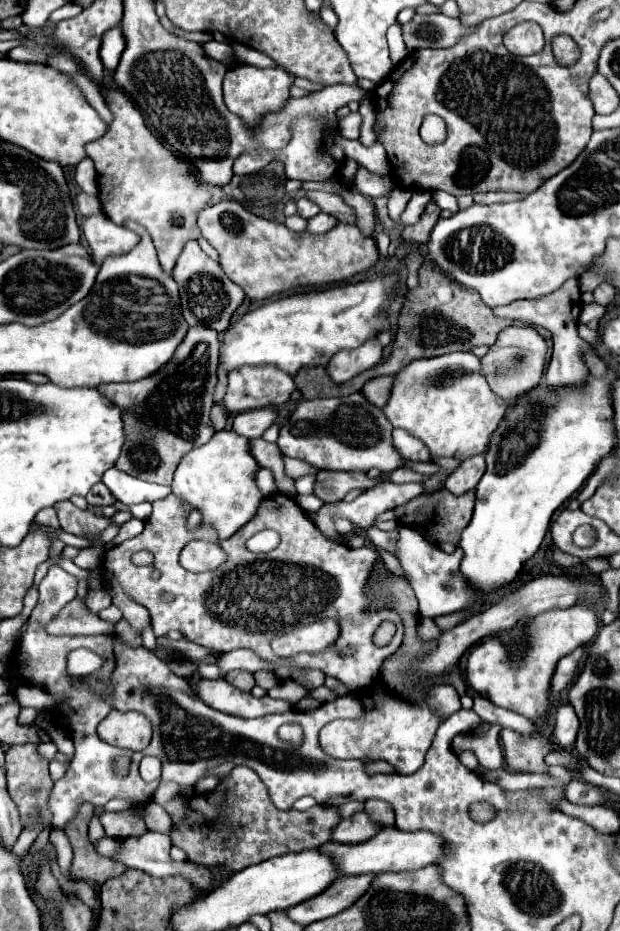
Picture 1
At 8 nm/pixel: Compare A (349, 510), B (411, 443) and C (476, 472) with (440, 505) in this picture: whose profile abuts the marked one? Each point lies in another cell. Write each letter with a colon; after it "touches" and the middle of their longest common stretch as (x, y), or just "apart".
A: touches (404, 503)
B: apart
C: touches (457, 494)

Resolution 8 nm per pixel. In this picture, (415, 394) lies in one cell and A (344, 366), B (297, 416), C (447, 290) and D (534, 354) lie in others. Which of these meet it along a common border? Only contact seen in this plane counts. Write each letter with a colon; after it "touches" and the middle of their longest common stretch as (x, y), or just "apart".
A: apart
B: touches (387, 418)
C: touches (434, 356)
D: touches (489, 385)

